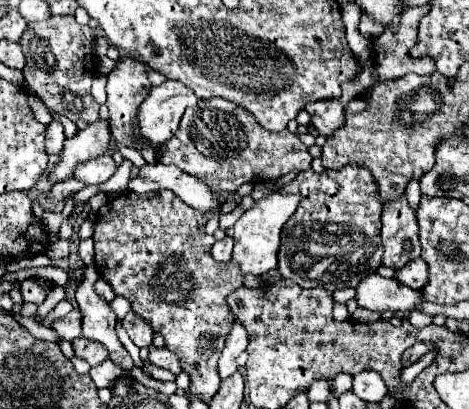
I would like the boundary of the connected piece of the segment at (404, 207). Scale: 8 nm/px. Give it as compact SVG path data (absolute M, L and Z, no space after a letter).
M406 198L384 204L382 210L382 264L394 270L404 268L410 260L418 258L422 248L418 240L416 212L408 206Z

